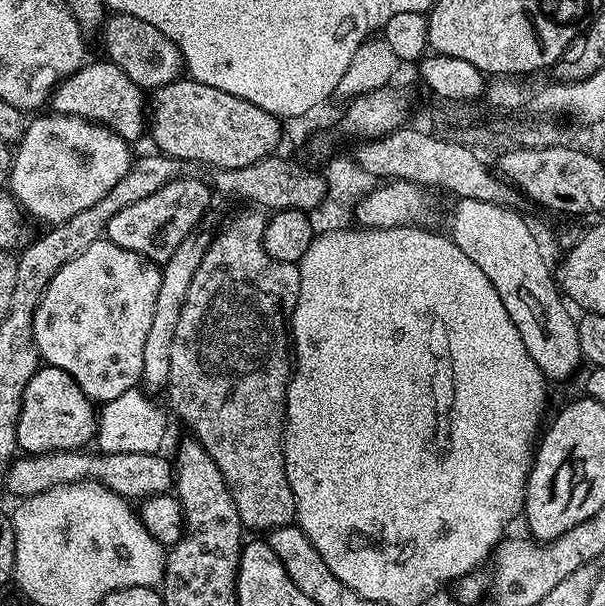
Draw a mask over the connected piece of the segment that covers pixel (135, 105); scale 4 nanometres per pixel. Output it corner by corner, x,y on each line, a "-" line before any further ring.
87,61
76,73
62,80
54,88
53,110
59,115
75,115
100,123
127,141
145,136
148,131
148,99
143,88
138,87
136,81
124,73
124,69
109,61
101,62

